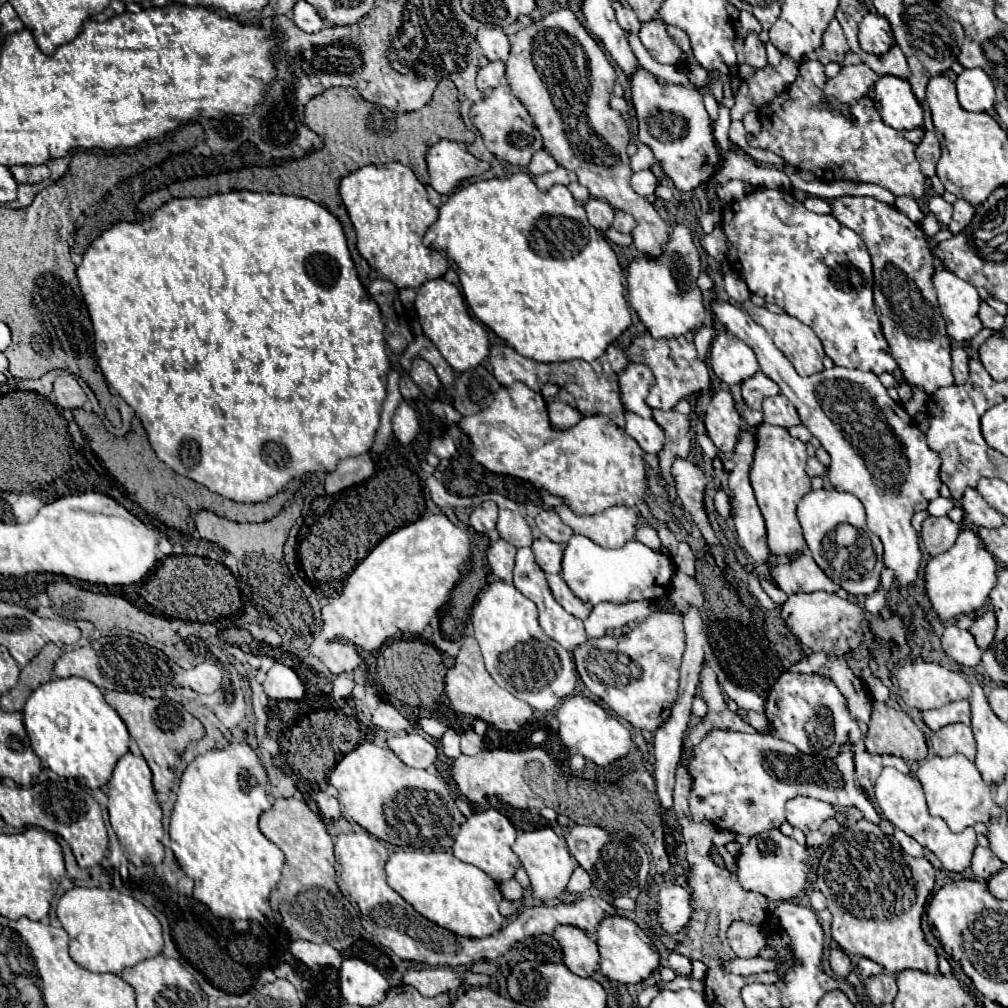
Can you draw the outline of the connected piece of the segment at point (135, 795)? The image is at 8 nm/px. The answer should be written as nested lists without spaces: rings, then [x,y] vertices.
[[[127,753],[119,759],[113,777],[109,781],[109,817],[111,827],[117,833],[127,859],[135,865],[159,865],[163,861],[163,825],[161,825],[161,807],[157,803],[153,783],[151,783],[151,769],[147,767],[143,757]]]

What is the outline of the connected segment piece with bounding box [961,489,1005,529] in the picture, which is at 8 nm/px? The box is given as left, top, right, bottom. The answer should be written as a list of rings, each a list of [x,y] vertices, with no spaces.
[[[967,489],[963,499],[961,499],[961,507],[965,509],[965,517],[975,525],[975,527],[989,527],[989,529],[995,529],[995,527],[1001,527],[1005,523],[1005,517],[995,511],[983,497],[977,489]]]

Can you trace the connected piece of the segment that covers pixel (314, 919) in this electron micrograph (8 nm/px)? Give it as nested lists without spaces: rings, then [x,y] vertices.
[[[275,799],[271,809],[259,817],[259,829],[285,853],[283,877],[273,891],[273,899],[289,935],[313,943],[327,941],[337,951],[350,947],[361,937],[359,911],[341,895],[335,883],[333,841],[321,817],[315,815],[303,799]]]

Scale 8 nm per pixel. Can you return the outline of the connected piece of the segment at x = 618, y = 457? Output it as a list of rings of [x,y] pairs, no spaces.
[[[513,383],[509,387],[501,387],[495,393],[495,399],[491,407],[487,407],[487,411],[461,417],[457,427],[469,437],[475,449],[473,459],[479,461],[485,469],[499,475],[511,475],[529,481],[537,489],[545,489],[551,495],[561,497],[577,515],[595,515],[613,505],[635,507],[645,497],[647,461],[645,461],[645,451],[639,447],[639,443],[635,443],[635,439],[631,439],[621,427],[611,423],[607,415],[583,417],[577,425],[557,431],[549,423],[543,395],[531,391],[525,383]]]

